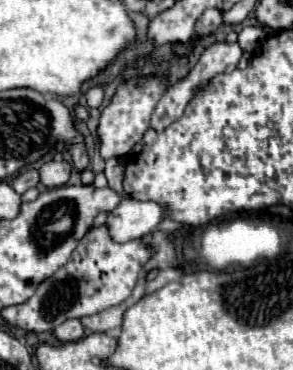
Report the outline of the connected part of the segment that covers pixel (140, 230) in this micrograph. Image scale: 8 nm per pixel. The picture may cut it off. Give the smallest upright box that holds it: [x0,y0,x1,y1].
[107,197,167,241]

